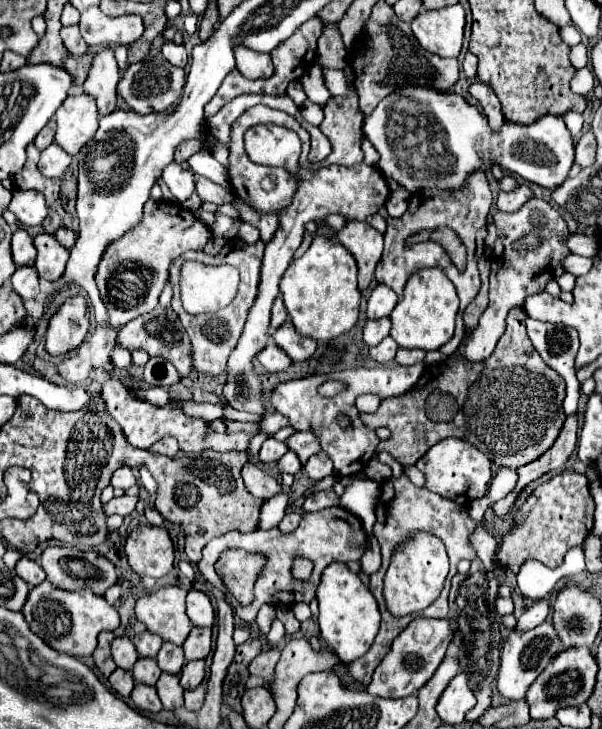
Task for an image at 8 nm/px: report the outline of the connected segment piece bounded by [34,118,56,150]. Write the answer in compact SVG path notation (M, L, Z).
M52 118L52 120L50 120L50 122L40 130L40 134L36 136L36 140L34 140L36 148L38 148L38 150L48 148L48 146L54 142L54 132L56 132L56 120Z

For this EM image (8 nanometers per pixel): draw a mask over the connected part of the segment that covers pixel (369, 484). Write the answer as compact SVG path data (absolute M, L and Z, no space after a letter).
M356 476L340 478L346 484L346 492L340 496L340 506L358 516L364 524L364 530L372 534L372 524L376 520L374 510L380 498L380 482L376 480L360 480Z

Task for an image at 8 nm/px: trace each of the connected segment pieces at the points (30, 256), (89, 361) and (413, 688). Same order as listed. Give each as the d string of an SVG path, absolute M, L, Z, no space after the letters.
M16 230L12 236L12 256L18 266L34 266L36 248L26 230Z
M98 326L96 332L92 332L88 340L84 340L84 344L80 344L78 356L70 356L58 364L60 376L70 384L82 384L94 368L110 372L110 352L114 350L114 344L116 332Z
M414 618L394 640L390 652L384 656L384 660L374 670L372 682L368 686L368 692L374 696L384 698L406 698L414 692L418 692L438 670L446 656L446 648L452 642L452 626L448 618Z

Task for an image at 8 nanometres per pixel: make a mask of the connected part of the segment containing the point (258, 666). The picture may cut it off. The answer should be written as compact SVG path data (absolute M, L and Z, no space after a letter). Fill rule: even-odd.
M270 648L270 650L262 652L262 654L258 654L258 656L250 662L250 674L252 674L252 676L260 676L260 678L264 678L264 680L270 680L278 658L280 658L280 650L278 650L278 648Z

